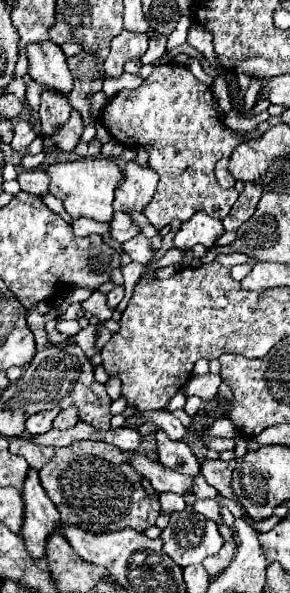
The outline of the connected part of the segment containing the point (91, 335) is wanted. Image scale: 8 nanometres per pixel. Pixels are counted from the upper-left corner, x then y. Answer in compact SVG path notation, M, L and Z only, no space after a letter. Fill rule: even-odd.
M89 325L89 327L81 329L73 339L75 339L75 343L85 351L85 355L87 355L89 359L97 353L97 349L95 349L95 341L97 341L97 327L95 327L95 325Z

